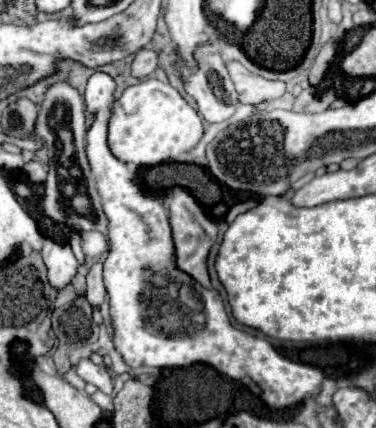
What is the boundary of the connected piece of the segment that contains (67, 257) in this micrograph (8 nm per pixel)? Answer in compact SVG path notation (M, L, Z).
M45 240L41 256L47 266L49 284L53 284L57 292L65 290L73 282L73 276L77 274L77 260L69 244L57 244L53 240Z

